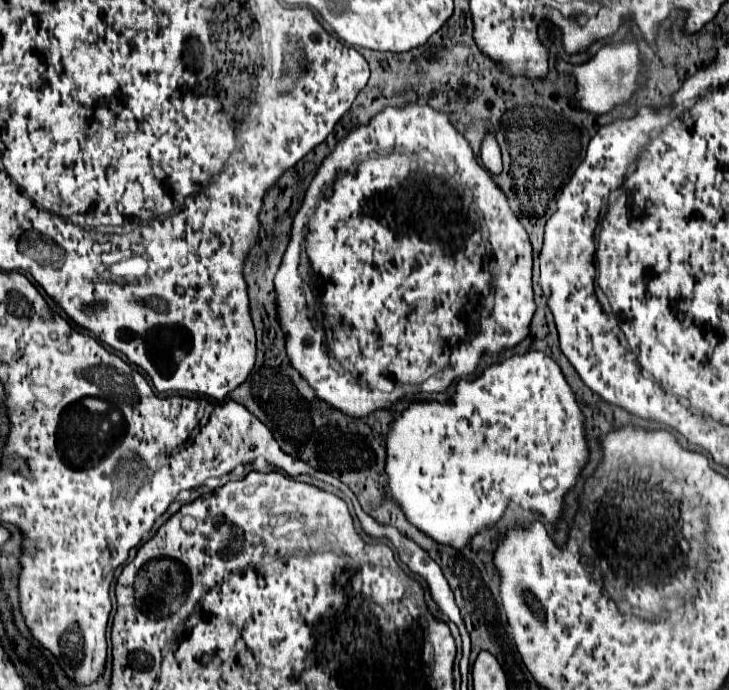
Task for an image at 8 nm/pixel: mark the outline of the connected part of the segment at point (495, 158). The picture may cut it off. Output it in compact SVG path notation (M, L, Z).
M488 134L482 142L482 152L480 152L482 164L490 174L500 174L502 172L502 158L500 158L500 148L496 146L496 140L492 134Z

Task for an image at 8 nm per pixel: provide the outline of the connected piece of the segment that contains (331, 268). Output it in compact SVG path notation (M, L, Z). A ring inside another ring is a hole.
M408 104L406 108L386 108L376 118L372 118L368 126L358 126L344 140L338 142L336 150L322 162L320 170L316 172L306 192L304 204L293 220L290 244L284 254L282 266L274 278L276 292L278 292L276 302L278 302L280 326L284 326L284 332L288 336L286 352L292 366L300 370L300 374L304 374L304 378L316 390L316 396L328 402L330 406L344 410L344 414L348 416L362 418L370 414L370 410L376 410L380 406L390 406L396 398L404 396L406 392L416 394L418 390L404 390L404 386L414 388L424 380L428 380L430 376L434 376L436 372L438 372L438 380L432 382L432 388L426 388L427 393L446 391L452 384L452 380L460 379L460 376L466 376L476 370L478 358L482 356L484 350L500 352L504 348L512 348L518 342L522 342L530 332L530 322L536 312L536 304L534 304L534 292L532 292L533 249L530 246L528 234L524 226L518 222L516 214L510 210L502 190L492 182L490 174L476 162L476 156L468 146L468 142L464 142L464 138L456 134L458 132L450 124L448 116L432 110L430 106ZM482 222L488 226L488 242L492 246L492 260L494 260L492 270L486 268L486 254L482 250L478 252L478 248L482 246L482 238L480 238ZM304 260L308 260L308 274L300 274L298 270L300 262ZM468 262L470 262L470 270L462 270ZM490 290L494 292L494 306L490 308L488 316L480 320L480 308L484 308L484 296ZM478 320L480 320L480 328L474 332L472 324Z

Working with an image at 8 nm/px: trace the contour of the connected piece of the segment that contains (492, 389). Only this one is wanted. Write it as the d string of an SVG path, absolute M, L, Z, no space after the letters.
M530 350L526 354L514 354L498 364L488 366L474 380L460 380L456 384L454 396L448 402L444 402L444 404L438 400L412 402L406 410L402 410L402 414L396 420L390 422L388 434L386 434L386 466L384 466L388 494L392 496L396 506L404 512L404 516L408 518L408 522L412 526L416 526L420 532L430 536L434 542L444 544L444 546L452 546L452 548L462 548L464 544L468 544L470 536L481 533L486 527L496 524L504 516L506 508L514 506L514 504L526 506L530 512L542 514L548 524L556 524L562 516L562 510L564 510L566 492L576 486L584 466L588 464L588 442L586 442L584 422L586 420L584 420L584 414L576 402L576 396L574 396L572 388L568 386L560 366L552 358L548 358L544 352L538 352L538 350Z

